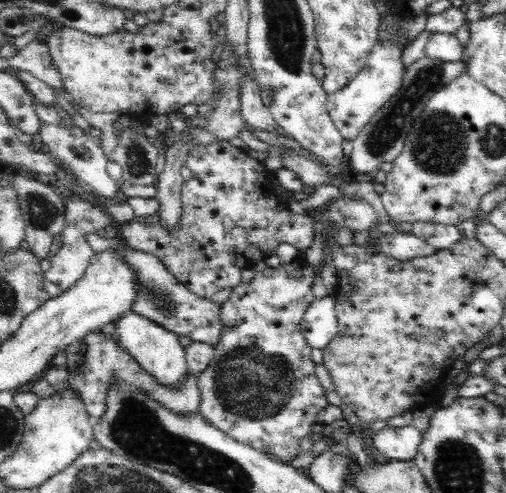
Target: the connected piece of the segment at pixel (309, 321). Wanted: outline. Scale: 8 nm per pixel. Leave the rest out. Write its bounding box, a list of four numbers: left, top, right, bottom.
[299,295,337,349]

